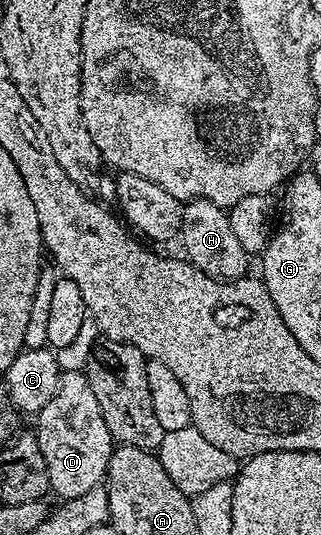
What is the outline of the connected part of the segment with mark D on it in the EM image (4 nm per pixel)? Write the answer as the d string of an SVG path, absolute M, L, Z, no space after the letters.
M84 371L63 372L58 393L39 411L35 419L34 434L42 449L42 457L46 457L48 486L53 496L61 495L61 500L64 501L77 499L105 482L110 457L114 450L114 440L110 429L106 429L106 421L102 417L102 405L98 405L98 397L94 397L94 389Z

